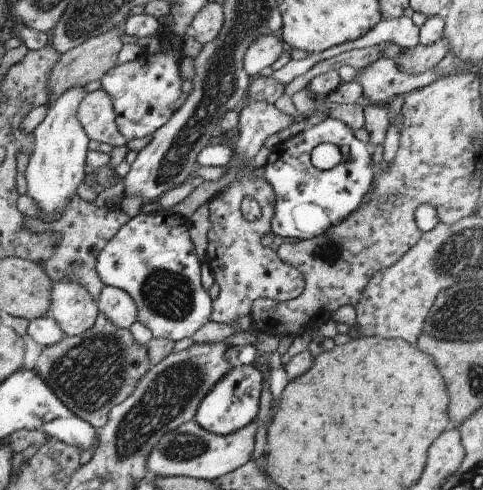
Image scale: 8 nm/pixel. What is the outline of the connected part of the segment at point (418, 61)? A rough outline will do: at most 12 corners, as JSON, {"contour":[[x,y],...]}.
{"contour":[[445,41],[401,49],[397,71],[419,75],[446,55]]}

